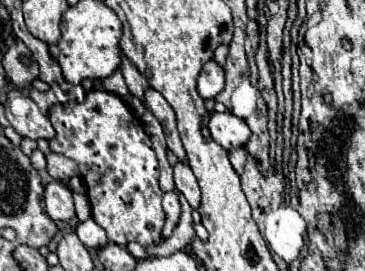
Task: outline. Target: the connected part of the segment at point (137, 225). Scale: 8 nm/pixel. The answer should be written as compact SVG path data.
M92 89L84 103L72 101L54 105L48 113L56 137L50 149L78 163L80 175L88 185L92 219L106 231L108 239L126 247L130 241L142 247L160 245L166 213L162 209L162 189L158 187L158 159L144 133L142 123L118 95Z

